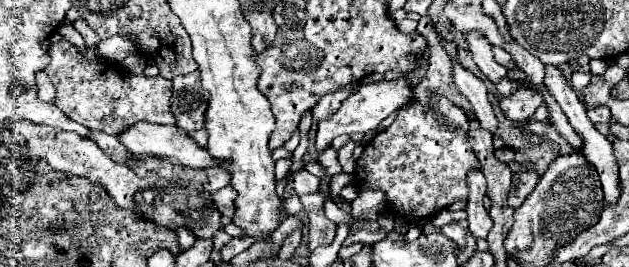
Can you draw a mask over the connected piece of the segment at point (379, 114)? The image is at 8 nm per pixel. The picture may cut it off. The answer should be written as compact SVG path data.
M408 79L380 81L380 83L362 85L356 93L352 93L348 99L342 101L342 105L338 107L338 111L334 115L330 115L328 119L318 123L318 131L316 131L316 149L318 149L318 153L326 151L330 147L332 139L338 137L338 135L374 131L390 113L394 113L400 107L404 107L410 97L412 97L412 89L410 89L410 81Z

